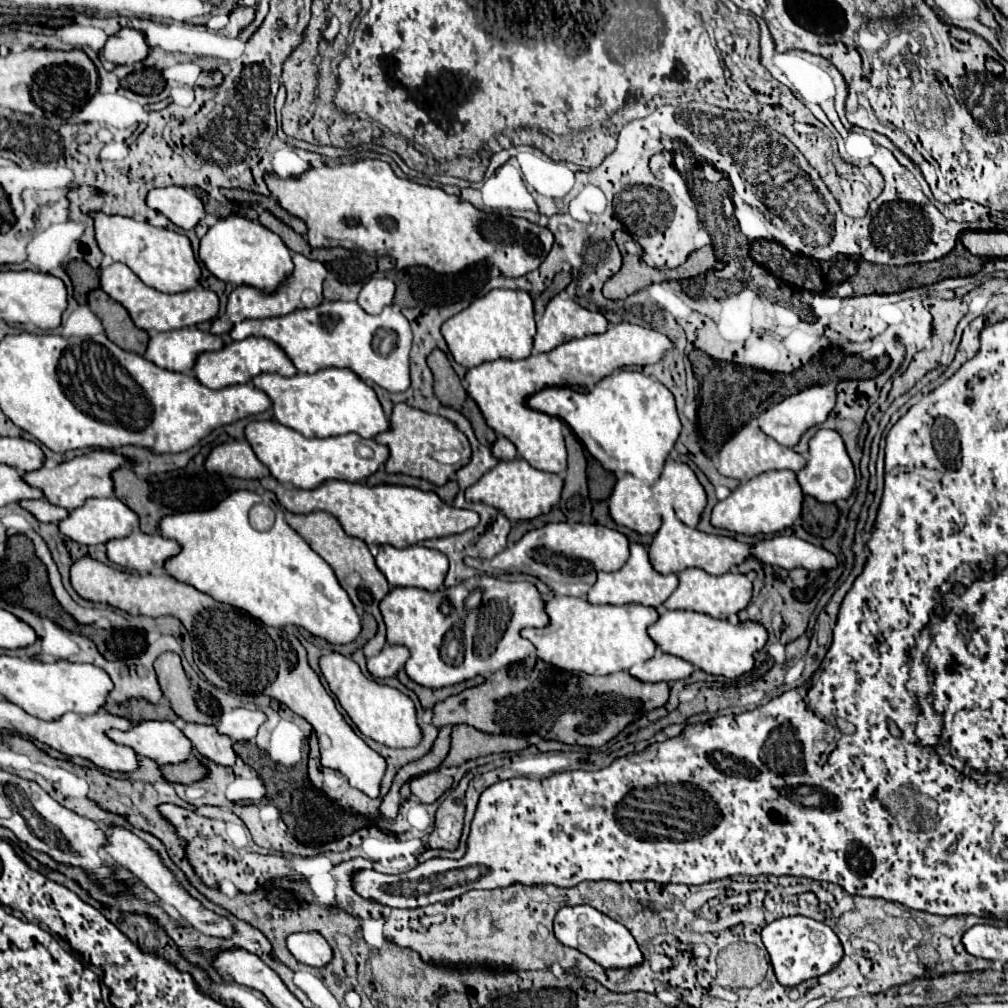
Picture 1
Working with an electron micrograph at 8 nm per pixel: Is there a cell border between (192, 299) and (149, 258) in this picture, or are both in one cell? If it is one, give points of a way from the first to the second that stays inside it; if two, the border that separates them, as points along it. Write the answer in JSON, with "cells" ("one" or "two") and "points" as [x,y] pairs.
{"cells":"two","points":[[110,262],[125,264],[147,286],[155,288],[159,292],[169,294],[186,292],[199,286]]}

